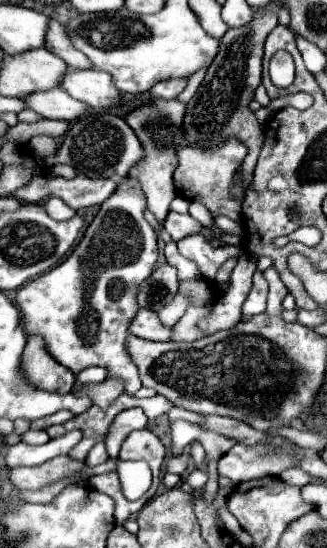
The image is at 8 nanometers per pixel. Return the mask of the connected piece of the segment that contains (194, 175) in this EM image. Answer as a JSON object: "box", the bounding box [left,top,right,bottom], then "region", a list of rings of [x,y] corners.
{"box":[174,139,248,221],"region":[[[228,139],[222,147],[218,149],[196,149],[196,147],[184,147],[178,151],[178,165],[174,169],[174,187],[178,193],[182,193],[184,197],[188,197],[190,201],[200,201],[210,213],[212,219],[226,215],[234,221],[240,219],[240,205],[242,201],[234,199],[230,195],[230,183],[232,177],[236,173],[236,169],[242,165],[242,159],[246,157],[248,149],[236,141],[236,139]]]}

